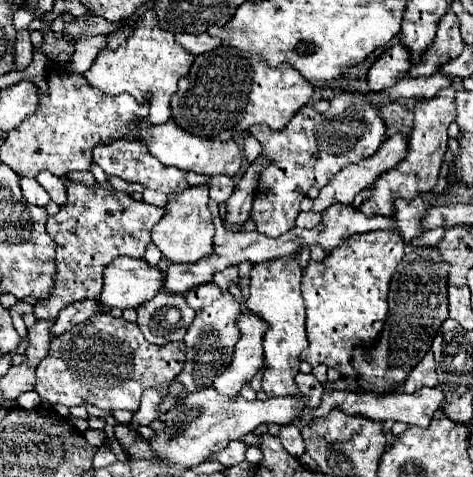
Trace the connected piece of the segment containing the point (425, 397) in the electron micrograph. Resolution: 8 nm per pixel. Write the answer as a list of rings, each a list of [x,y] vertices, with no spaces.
[[[421,388],[413,394],[405,394],[405,392],[387,392],[387,394],[373,394],[373,392],[353,392],[353,390],[325,390],[319,408],[315,408],[311,414],[315,418],[327,416],[333,408],[343,410],[349,416],[363,416],[375,422],[385,422],[385,420],[393,420],[393,422],[405,422],[405,424],[415,424],[415,426],[429,426],[433,414],[437,408],[443,408],[443,394],[439,388]]]

